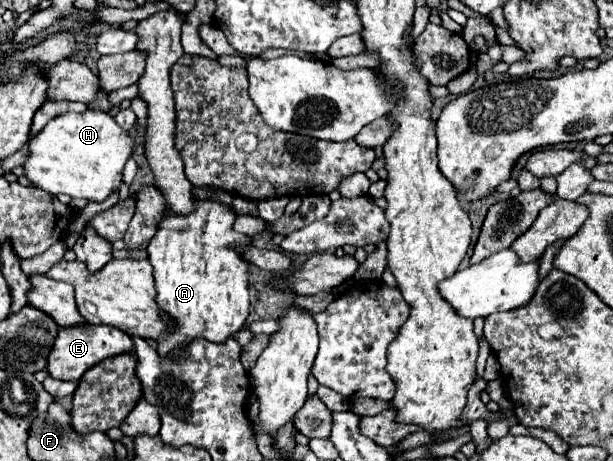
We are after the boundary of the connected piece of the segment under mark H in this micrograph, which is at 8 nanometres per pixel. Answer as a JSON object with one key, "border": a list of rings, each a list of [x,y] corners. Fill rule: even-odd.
{"border":[[[85,110],[83,114],[67,112],[53,118],[35,138],[29,140],[29,158],[25,162],[27,178],[37,184],[37,188],[49,194],[67,194],[71,198],[85,198],[89,202],[105,202],[121,186],[123,166],[133,154],[135,136],[117,126],[113,116],[99,110]]]}

